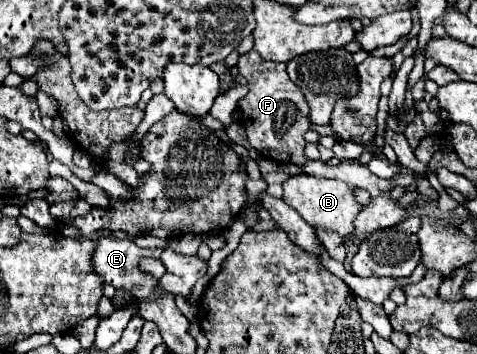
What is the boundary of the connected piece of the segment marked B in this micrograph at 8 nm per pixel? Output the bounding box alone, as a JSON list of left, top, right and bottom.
[283,175,361,237]

